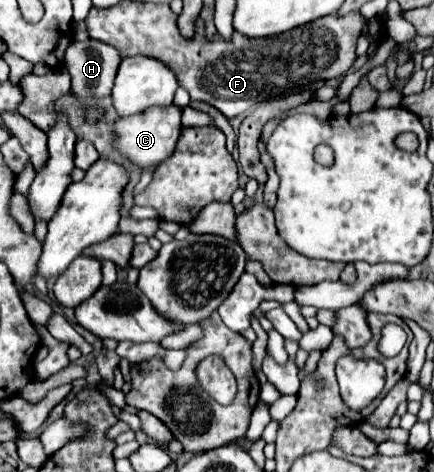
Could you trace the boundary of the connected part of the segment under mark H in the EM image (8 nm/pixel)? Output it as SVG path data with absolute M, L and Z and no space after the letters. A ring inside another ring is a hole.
M73 40L73 44L67 48L65 52L65 68L71 74L71 94L77 100L91 100L91 98L105 98L111 94L113 88L113 80L117 74L117 66L119 66L119 52L103 42L97 40L85 40L85 42L77 42Z

